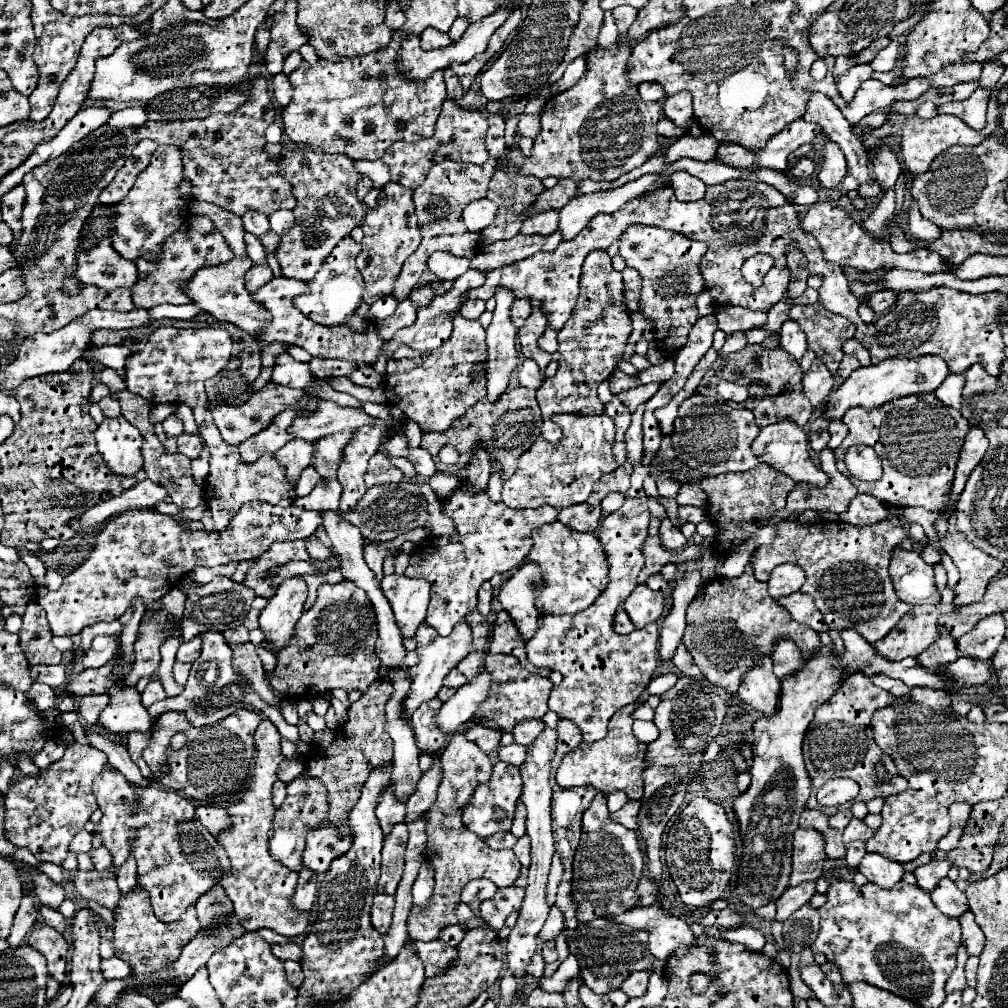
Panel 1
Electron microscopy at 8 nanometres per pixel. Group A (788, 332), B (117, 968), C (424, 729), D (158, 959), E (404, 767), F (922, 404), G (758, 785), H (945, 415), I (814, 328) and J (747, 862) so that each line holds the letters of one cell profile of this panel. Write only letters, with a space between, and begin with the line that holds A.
A
B
C
D
E
F H
G J
I

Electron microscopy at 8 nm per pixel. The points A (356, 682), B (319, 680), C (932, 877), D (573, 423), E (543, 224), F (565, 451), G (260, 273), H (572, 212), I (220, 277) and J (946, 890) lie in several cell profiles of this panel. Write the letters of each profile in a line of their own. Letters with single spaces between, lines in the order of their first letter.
A B
C
D F
E
G
H
I
J

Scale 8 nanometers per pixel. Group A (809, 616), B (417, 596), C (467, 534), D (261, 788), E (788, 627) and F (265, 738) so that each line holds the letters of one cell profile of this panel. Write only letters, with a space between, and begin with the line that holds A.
A
B
C
D F
E

